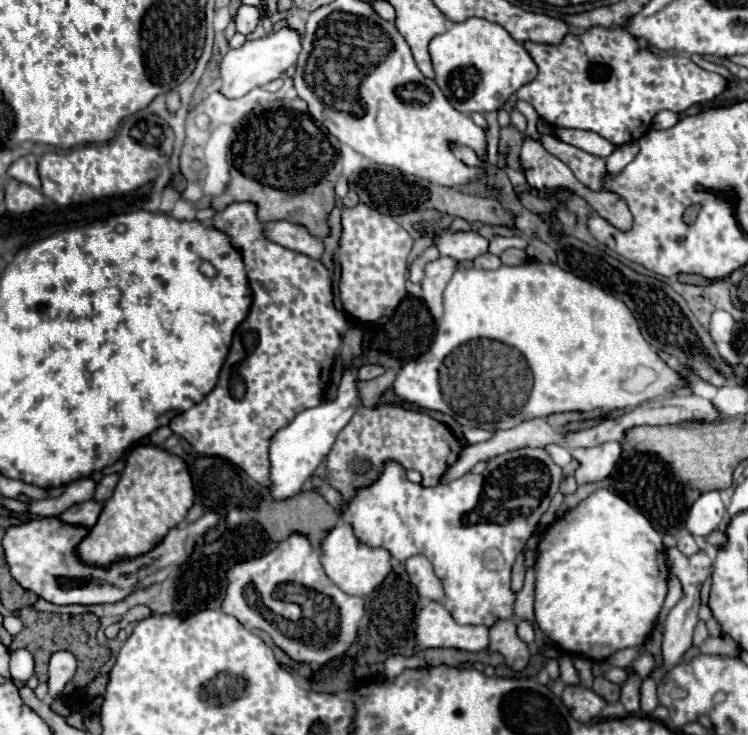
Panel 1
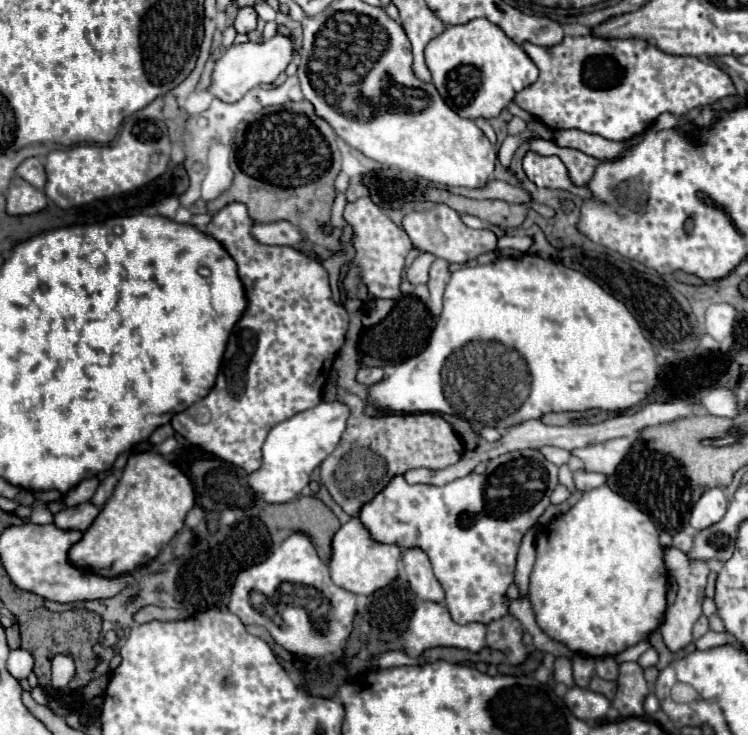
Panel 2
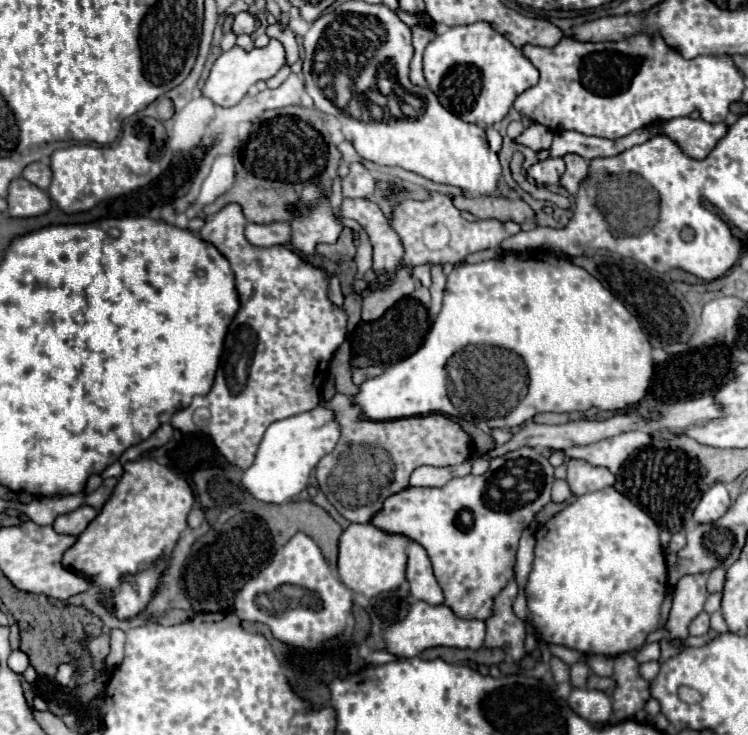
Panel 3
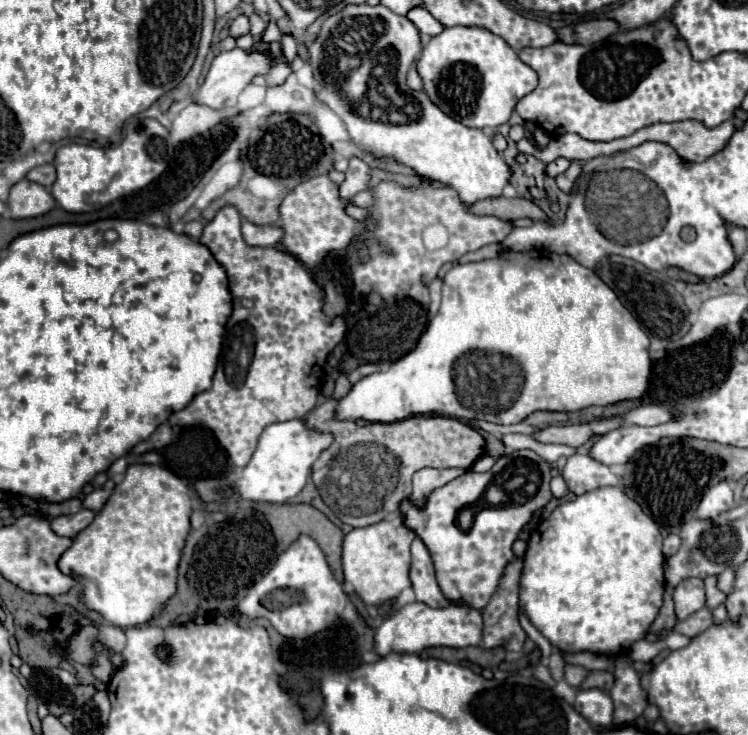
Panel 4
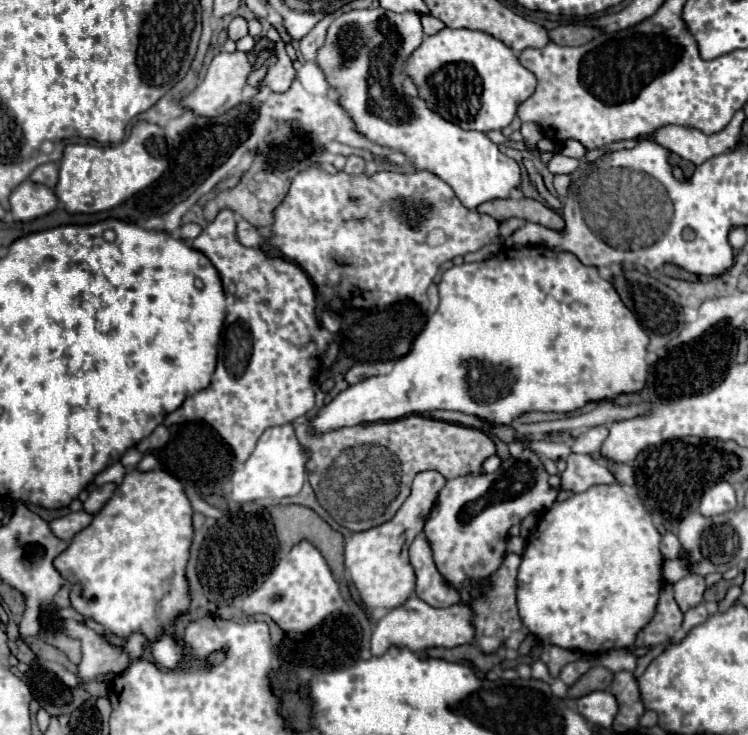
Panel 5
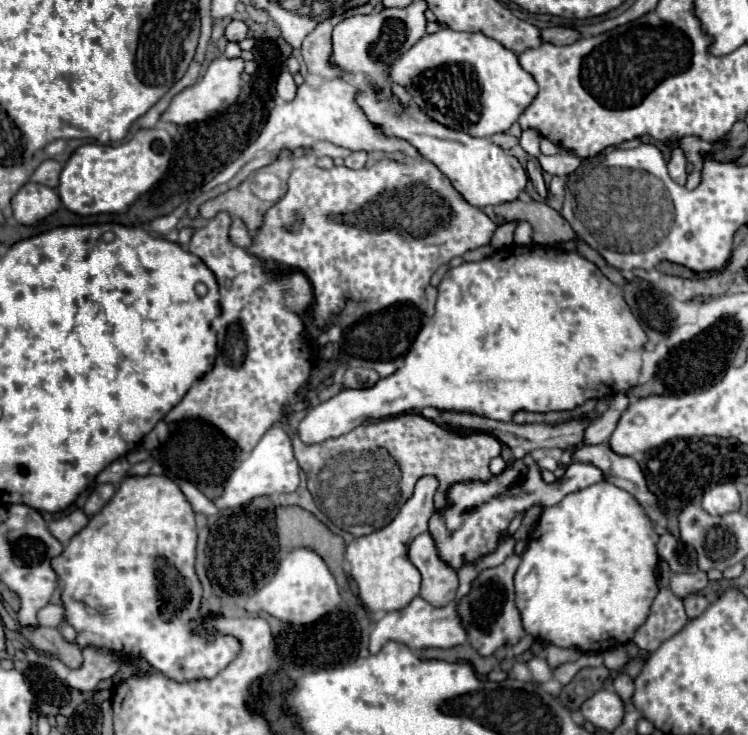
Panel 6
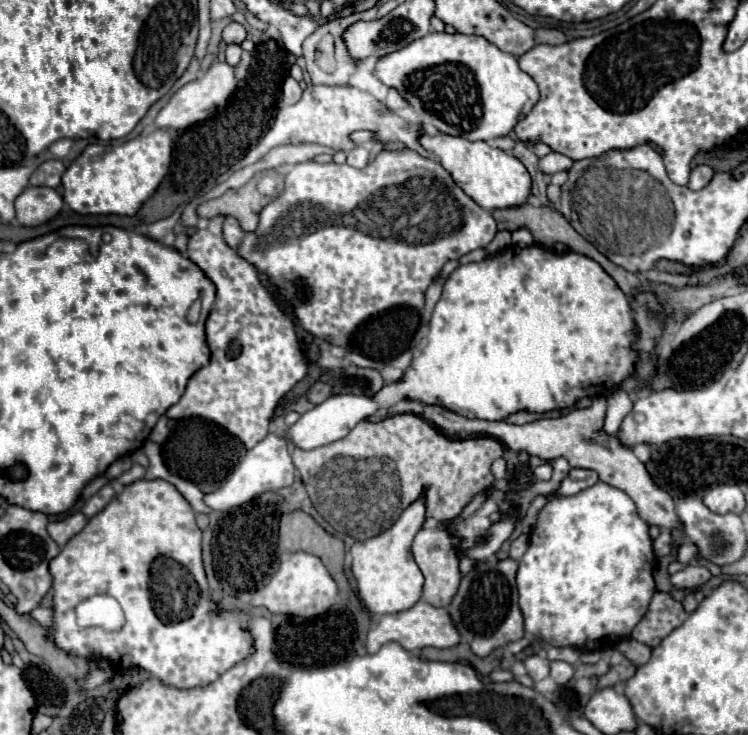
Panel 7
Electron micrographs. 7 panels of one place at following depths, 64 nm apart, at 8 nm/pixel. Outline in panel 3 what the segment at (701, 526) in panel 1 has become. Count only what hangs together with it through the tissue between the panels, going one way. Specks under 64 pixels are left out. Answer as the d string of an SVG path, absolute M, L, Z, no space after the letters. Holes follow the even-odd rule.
M714 484L698 502L696 510L694 510L694 522L696 524L708 524L708 522L716 522L718 518L722 518L726 514L726 510L730 508L730 496L724 488L724 484Z

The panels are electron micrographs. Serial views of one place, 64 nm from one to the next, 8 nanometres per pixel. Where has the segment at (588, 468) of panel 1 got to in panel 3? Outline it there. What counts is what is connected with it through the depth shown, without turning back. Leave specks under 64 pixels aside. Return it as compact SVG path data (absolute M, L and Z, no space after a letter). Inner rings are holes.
M626 432L596 444L588 444L584 448L568 448L564 452L568 458L580 458L592 466L602 466L610 472L616 472L636 448L649 446L651 442L648 432Z

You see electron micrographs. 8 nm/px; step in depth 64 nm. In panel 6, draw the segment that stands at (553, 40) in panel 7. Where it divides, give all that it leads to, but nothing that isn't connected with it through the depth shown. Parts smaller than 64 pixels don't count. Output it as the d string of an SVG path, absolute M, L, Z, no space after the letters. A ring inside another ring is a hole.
M554 26L554 28L546 28L542 30L542 38L550 44L556 46L564 46L564 44L574 44L576 40L580 40L580 32L574 28L564 28L564 26Z

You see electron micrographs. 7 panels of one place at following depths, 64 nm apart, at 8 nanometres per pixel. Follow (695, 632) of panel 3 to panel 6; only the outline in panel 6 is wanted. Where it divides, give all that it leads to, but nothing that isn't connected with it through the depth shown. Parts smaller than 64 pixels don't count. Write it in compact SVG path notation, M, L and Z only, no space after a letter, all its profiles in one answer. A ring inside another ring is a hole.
M696 594L696 596L690 596L684 600L684 608L686 608L688 620L694 620L704 614L704 610L708 608L708 600L702 594Z

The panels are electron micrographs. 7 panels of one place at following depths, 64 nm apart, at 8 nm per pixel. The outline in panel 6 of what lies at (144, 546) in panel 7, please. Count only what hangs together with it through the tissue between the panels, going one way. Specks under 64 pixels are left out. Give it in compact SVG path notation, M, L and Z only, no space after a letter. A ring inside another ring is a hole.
M156 474L126 476L112 500L90 518L88 526L70 540L60 556L52 558L52 568L64 584L62 606L66 608L66 620L78 632L76 644L80 648L92 644L124 658L140 656L154 670L178 682L216 676L236 656L238 644L232 636L208 640L200 634L192 634L192 626L200 620L198 606L202 596L196 572L192 572L196 536L194 510L174 480ZM88 606L96 608L100 614L86 614L84 610Z

